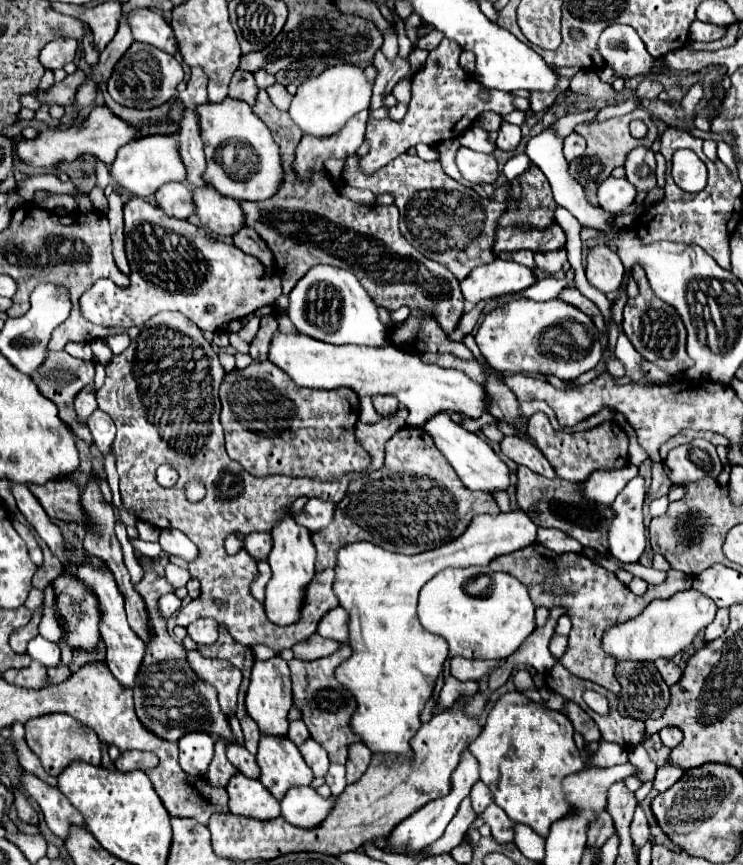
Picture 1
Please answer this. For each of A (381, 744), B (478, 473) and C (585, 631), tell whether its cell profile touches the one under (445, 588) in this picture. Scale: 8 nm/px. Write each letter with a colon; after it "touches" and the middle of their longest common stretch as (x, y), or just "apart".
A: touches (418, 601)
B: apart
C: touches (517, 579)

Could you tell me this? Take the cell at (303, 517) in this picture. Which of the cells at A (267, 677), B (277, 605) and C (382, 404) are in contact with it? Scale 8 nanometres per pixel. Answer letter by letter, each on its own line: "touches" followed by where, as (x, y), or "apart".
A: apart
B: touches (297, 522)
C: apart

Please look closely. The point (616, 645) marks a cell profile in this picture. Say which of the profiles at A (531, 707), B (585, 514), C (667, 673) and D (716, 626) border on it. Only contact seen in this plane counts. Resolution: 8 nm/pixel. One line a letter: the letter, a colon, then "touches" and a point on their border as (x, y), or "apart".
A: apart
B: apart
C: touches (662, 657)
D: touches (712, 621)

